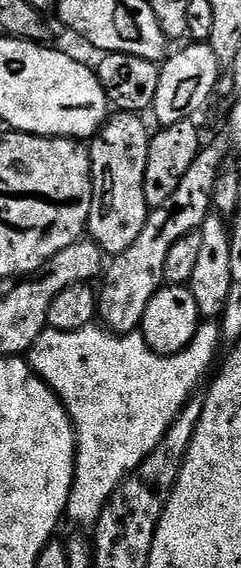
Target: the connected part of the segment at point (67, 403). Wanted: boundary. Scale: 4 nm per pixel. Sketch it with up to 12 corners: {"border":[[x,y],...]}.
{"border":[[51,327],[26,360],[76,430],[67,520],[95,526],[222,349]]}

